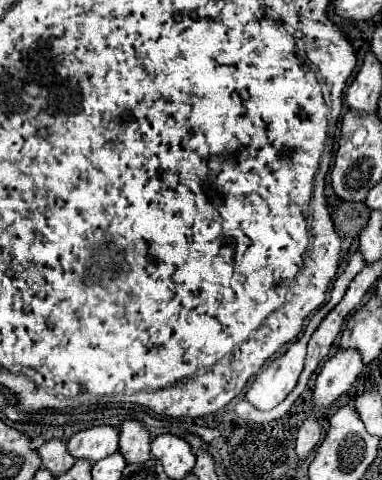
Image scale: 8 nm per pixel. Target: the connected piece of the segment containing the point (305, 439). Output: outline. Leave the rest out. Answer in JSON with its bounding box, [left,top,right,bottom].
[296,418,322,460]

